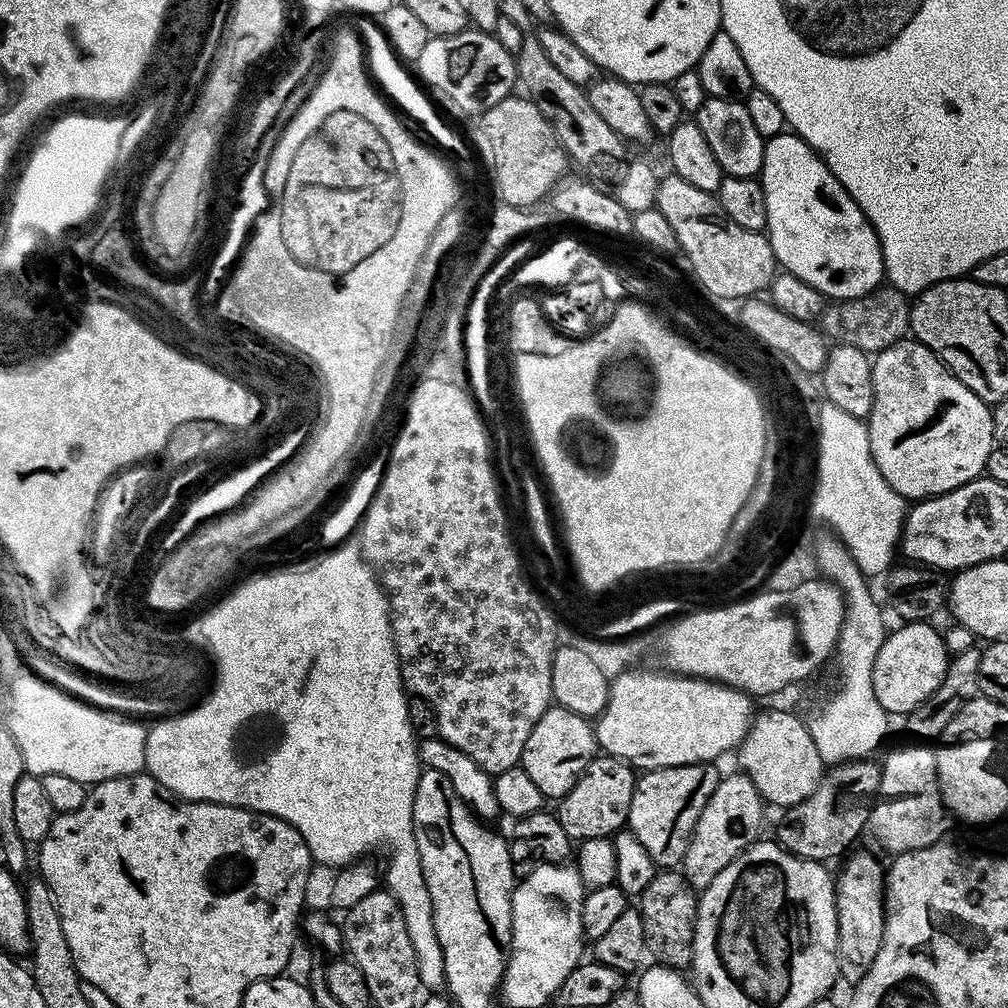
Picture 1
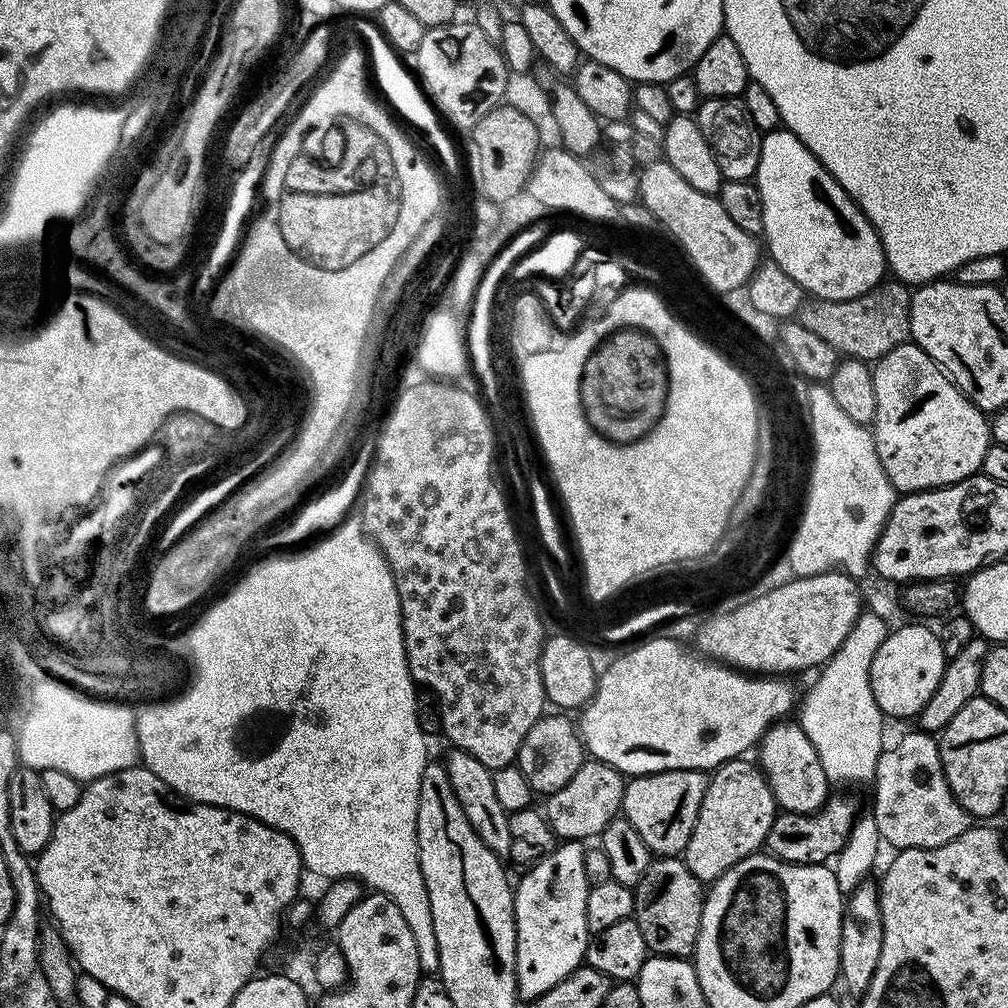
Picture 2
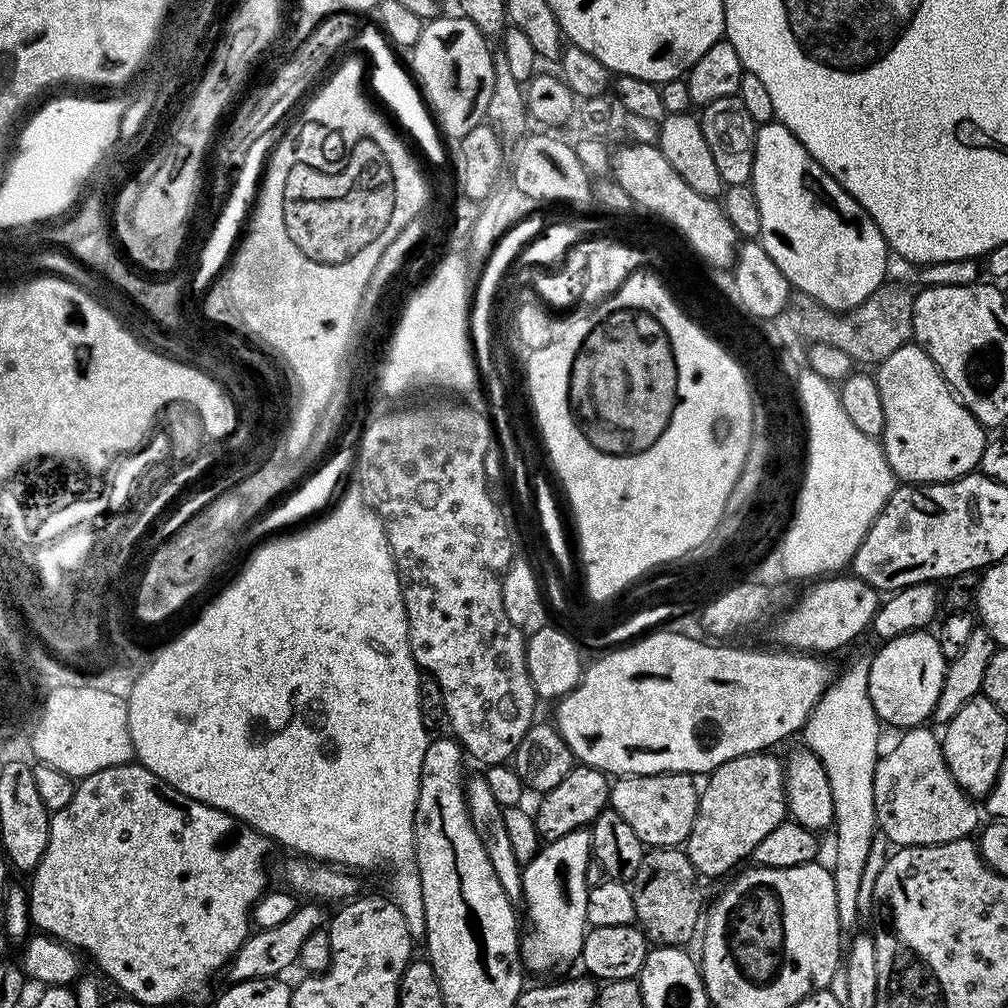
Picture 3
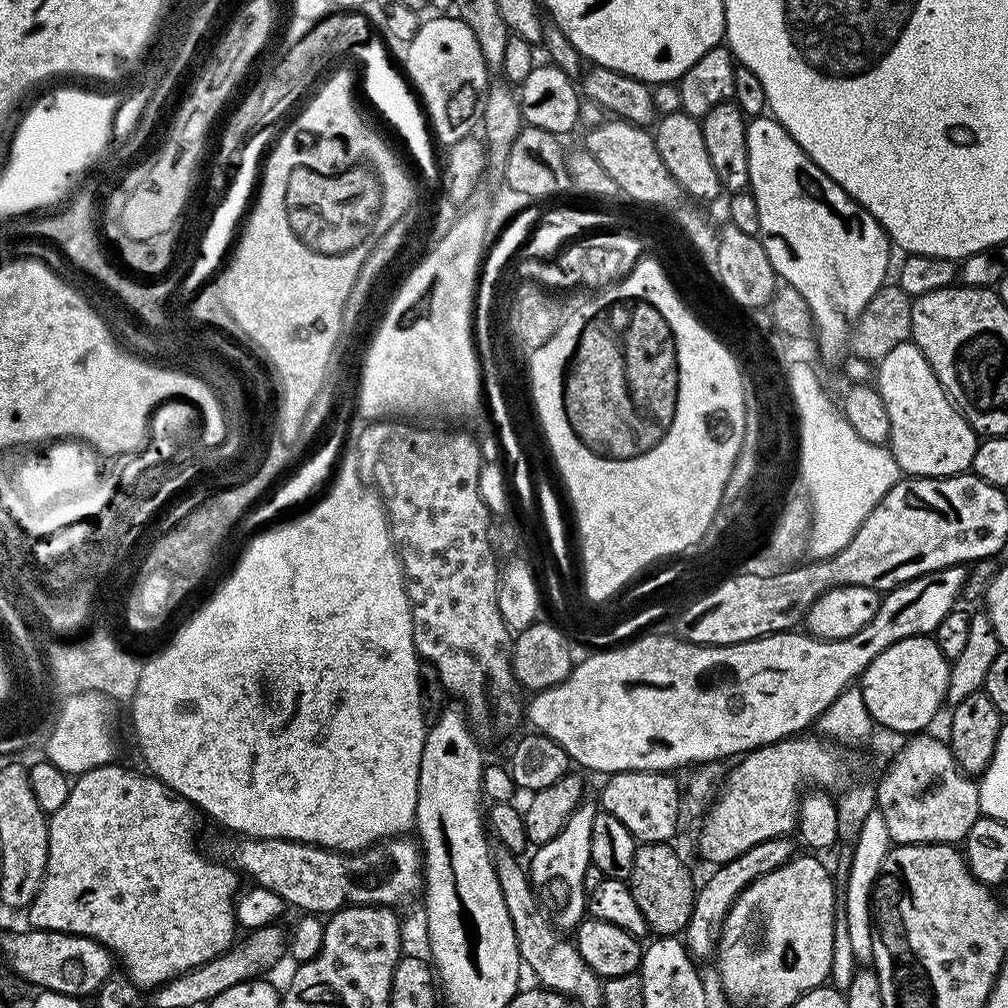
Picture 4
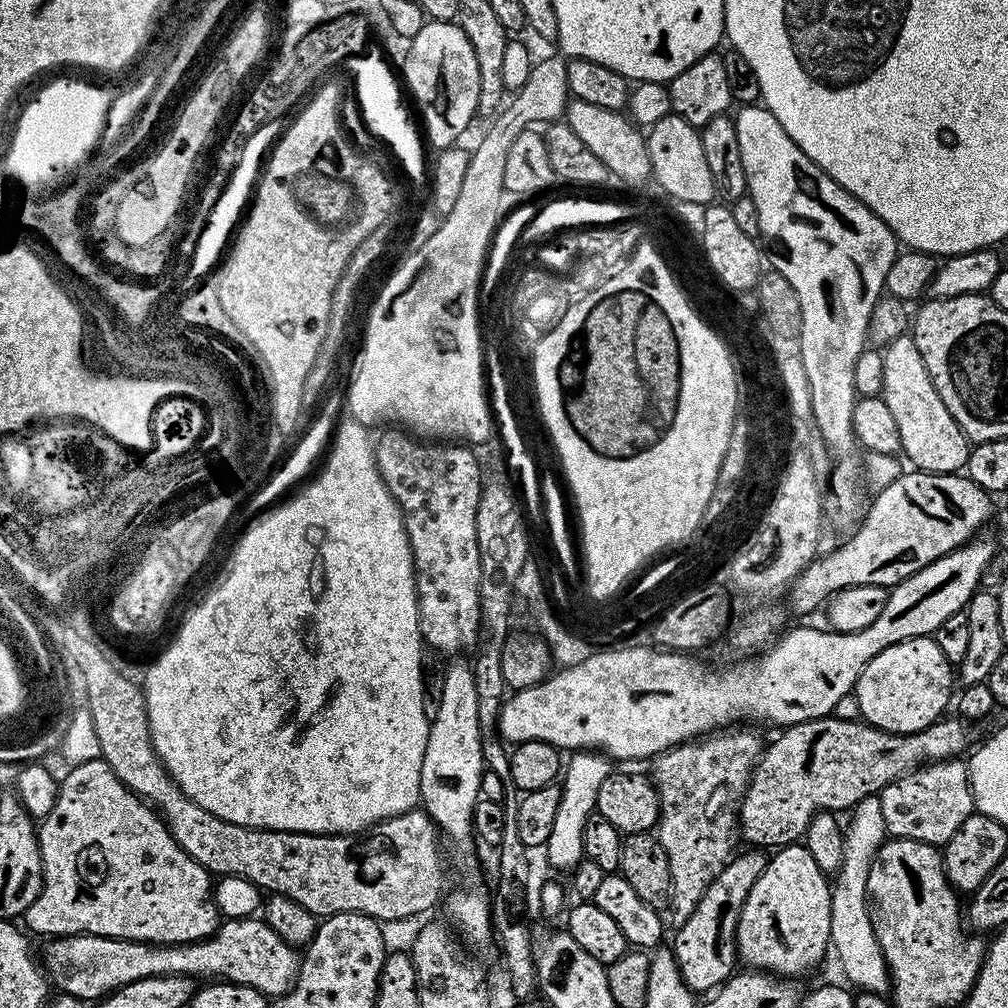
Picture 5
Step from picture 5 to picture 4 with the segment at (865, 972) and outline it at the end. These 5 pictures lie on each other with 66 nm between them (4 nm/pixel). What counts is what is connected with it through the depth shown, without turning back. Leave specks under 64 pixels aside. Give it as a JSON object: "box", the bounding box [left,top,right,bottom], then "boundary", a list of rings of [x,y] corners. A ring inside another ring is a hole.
{"box":[842,811,893,962],"boundary":[[[878,811],[867,814],[855,843],[851,845],[852,861],[849,864],[849,874],[842,884],[842,924],[850,932],[851,949],[856,955],[857,961],[860,962],[868,962],[872,958],[874,939],[870,903],[872,885],[875,884],[878,874],[882,870],[882,862],[886,862],[886,854],[893,846],[890,830],[886,830],[886,822],[882,819],[882,814]]]}

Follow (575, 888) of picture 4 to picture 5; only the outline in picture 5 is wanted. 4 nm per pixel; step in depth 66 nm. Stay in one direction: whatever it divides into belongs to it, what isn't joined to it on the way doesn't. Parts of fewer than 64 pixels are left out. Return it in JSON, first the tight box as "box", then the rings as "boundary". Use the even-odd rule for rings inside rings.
{"box":[546,750,614,870],"boundary":[[[580,750],[572,761],[567,761],[562,772],[562,787],[558,814],[554,814],[554,830],[550,830],[550,838],[546,845],[548,860],[556,868],[571,870],[585,859],[583,834],[586,822],[596,812],[598,789],[606,782],[608,775],[614,771],[614,764],[609,757],[595,750]]]}

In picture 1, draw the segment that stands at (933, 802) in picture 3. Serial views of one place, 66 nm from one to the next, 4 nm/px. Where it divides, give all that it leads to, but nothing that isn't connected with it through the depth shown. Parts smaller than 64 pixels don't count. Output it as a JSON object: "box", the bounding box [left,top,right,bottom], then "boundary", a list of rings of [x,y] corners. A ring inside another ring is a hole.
{"box":[870,742,954,854],"boundary":[[[908,742],[896,748],[880,764],[880,794],[870,817],[876,836],[892,854],[922,850],[945,839],[954,825],[940,793],[936,753],[927,743]]]}

